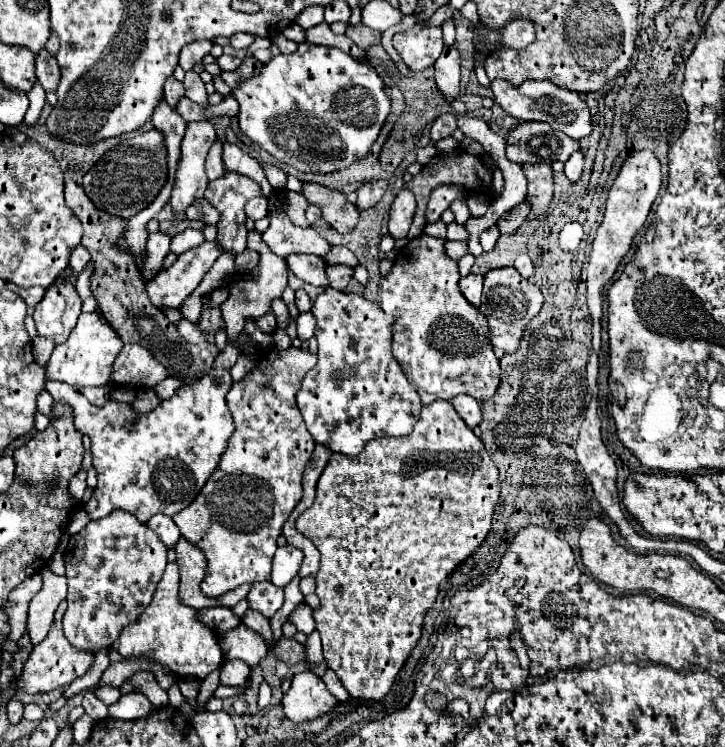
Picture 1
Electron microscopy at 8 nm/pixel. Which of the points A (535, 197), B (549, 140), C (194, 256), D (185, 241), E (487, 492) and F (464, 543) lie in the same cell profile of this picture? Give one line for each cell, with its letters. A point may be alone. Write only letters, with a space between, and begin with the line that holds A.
A
B
C
D
E F

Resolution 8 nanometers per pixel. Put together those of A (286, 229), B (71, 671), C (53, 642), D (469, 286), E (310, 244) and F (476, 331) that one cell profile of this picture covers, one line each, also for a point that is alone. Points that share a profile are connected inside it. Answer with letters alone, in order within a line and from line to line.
A E
B C
D
F

